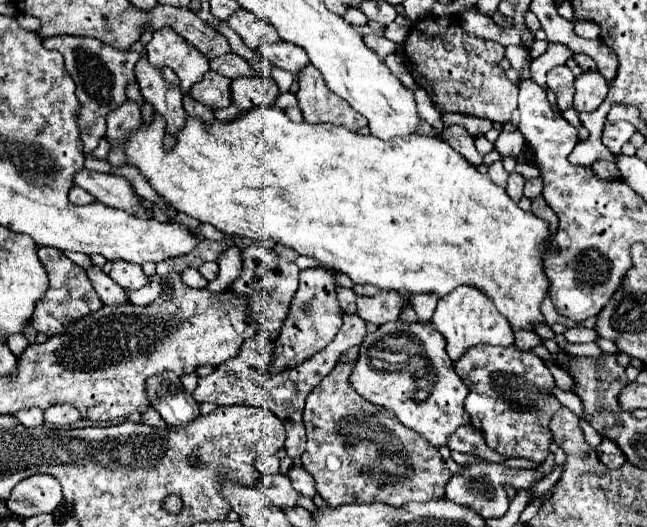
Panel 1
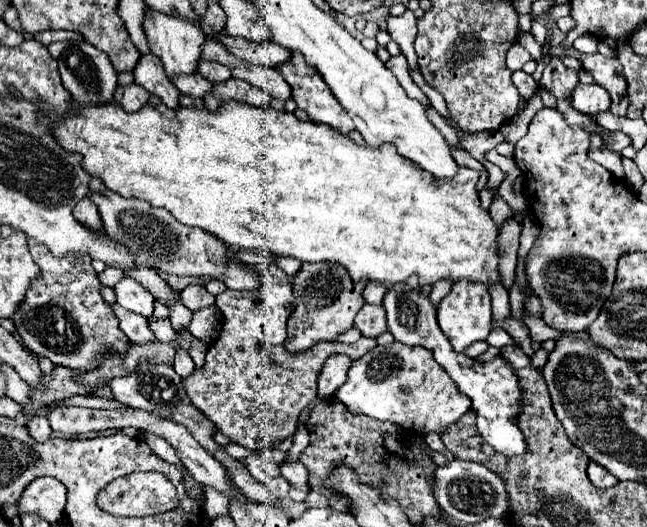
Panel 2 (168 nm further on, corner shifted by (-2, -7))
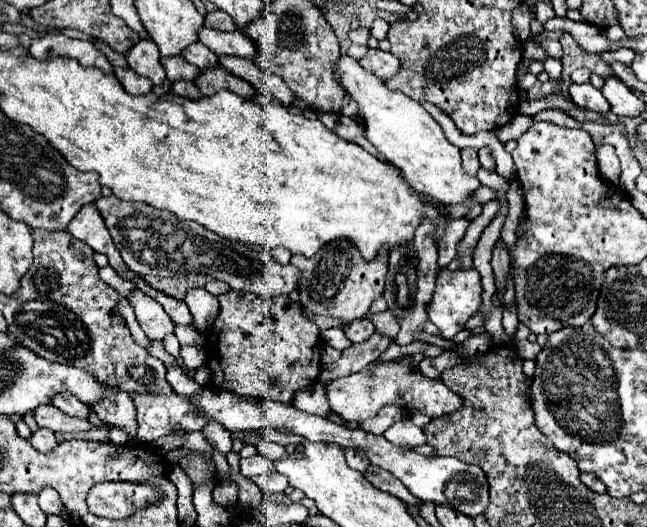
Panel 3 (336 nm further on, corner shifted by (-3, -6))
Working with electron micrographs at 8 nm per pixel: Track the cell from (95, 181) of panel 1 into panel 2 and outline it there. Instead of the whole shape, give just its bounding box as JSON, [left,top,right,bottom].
[87,188,259,290]

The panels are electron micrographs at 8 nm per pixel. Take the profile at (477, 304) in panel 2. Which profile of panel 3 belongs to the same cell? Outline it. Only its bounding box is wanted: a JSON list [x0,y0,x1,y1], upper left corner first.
[426,267,482,339]

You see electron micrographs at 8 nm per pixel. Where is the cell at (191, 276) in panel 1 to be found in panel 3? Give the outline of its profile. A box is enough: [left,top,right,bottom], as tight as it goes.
[184,289,218,333]

